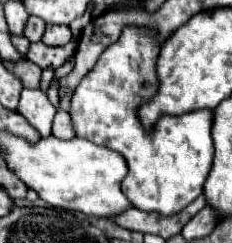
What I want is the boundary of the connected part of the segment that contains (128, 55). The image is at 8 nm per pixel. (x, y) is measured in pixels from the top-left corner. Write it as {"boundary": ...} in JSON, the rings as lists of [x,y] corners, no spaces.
{"boundary":[[[126,27],[122,33],[122,39],[114,45],[110,45],[98,59],[98,63],[84,75],[82,83],[76,87],[74,99],[72,99],[72,121],[76,127],[76,135],[82,139],[88,139],[96,145],[104,145],[108,149],[118,151],[126,163],[128,163],[128,175],[122,181],[122,191],[128,197],[128,201],[140,209],[158,213],[164,217],[176,215],[186,205],[190,205],[204,187],[204,181],[208,177],[208,171],[212,167],[212,135],[210,135],[210,123],[212,123],[212,111],[194,111],[180,117],[162,117],[152,133],[146,133],[140,125],[140,119],[136,117],[136,107],[140,107],[146,99],[150,99],[156,93],[158,81],[156,81],[156,59],[158,59],[158,41],[154,39],[154,31],[142,31]]]}

